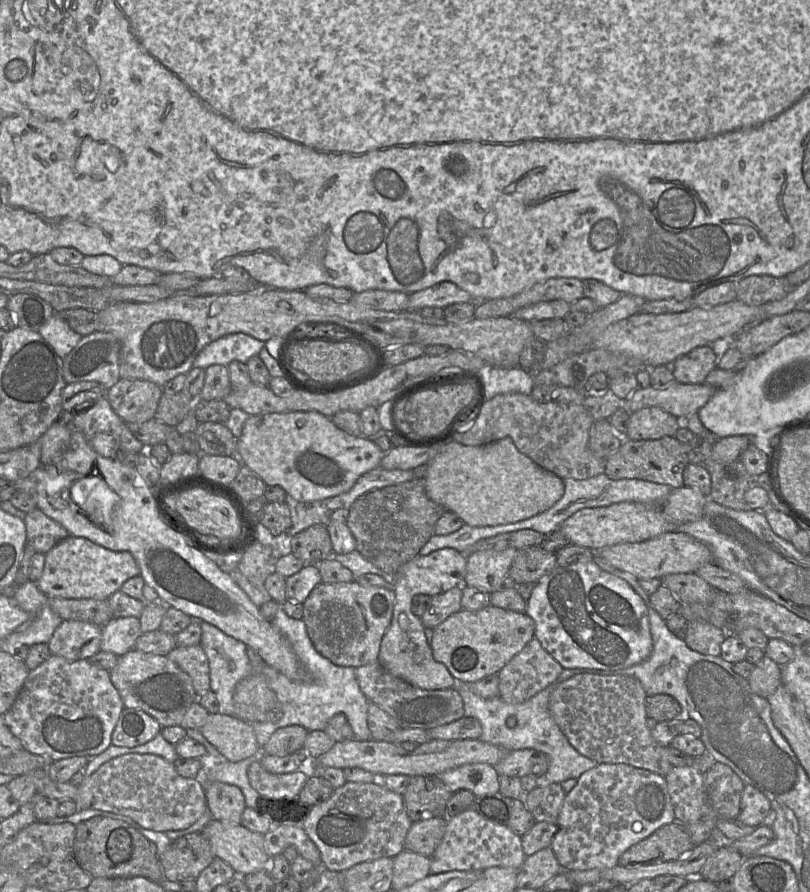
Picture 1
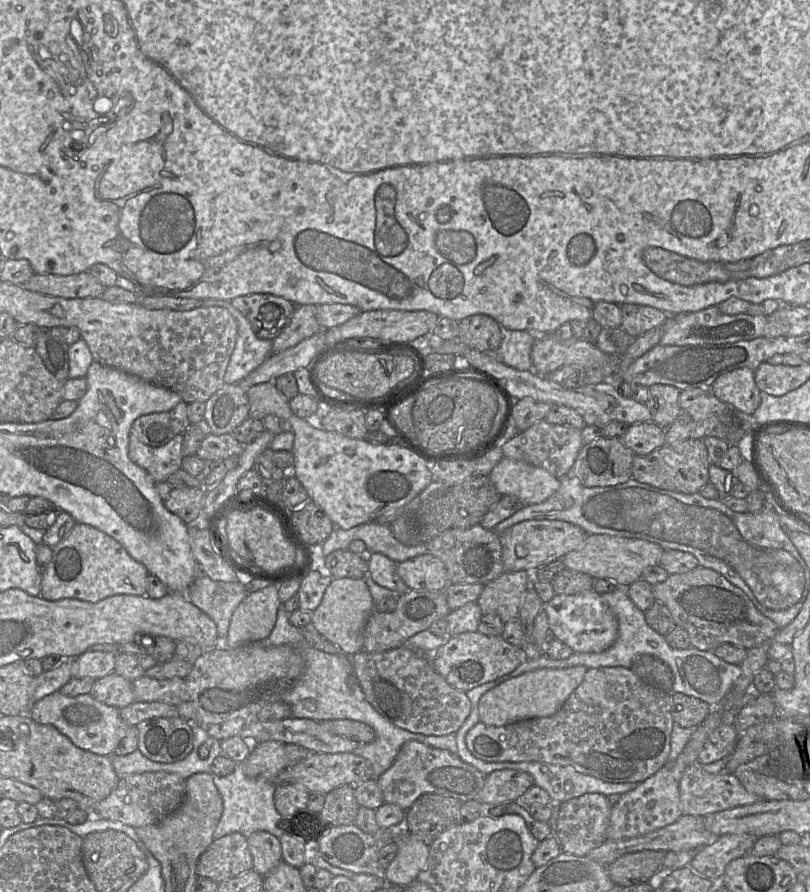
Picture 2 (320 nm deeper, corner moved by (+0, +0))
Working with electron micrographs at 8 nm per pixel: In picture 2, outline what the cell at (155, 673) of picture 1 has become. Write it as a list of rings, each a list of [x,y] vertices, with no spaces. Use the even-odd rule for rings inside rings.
[[[115,672],[97,679],[90,694],[98,701],[117,709],[136,702],[132,681]]]

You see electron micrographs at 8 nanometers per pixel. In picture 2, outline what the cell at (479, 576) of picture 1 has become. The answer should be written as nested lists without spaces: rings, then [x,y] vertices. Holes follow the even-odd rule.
[[[526,570],[503,572],[484,585],[476,602],[481,608],[482,615],[496,613],[505,623],[518,617],[527,588]]]

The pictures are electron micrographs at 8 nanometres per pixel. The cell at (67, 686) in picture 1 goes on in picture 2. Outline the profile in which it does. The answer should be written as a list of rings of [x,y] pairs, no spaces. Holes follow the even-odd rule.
[[[56,691],[33,702],[28,716],[37,723],[54,726],[77,747],[109,757],[130,729],[121,719],[119,709],[98,701],[90,693],[68,697]]]

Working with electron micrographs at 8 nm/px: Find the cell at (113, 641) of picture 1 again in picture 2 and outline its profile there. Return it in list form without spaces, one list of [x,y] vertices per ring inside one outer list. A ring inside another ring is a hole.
[[[87,651],[73,659],[72,678],[94,680],[115,672],[117,654],[104,651]]]

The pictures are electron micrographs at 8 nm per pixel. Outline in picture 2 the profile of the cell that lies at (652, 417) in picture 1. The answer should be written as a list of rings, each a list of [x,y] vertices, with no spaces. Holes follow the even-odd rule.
[[[652,421],[641,422],[630,425],[621,441],[635,455],[646,455],[665,444],[665,433],[666,429]]]

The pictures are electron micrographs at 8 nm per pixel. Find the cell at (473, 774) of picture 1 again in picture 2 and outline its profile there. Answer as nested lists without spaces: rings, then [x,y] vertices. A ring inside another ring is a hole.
[[[417,741],[401,747],[392,766],[377,778],[383,800],[407,810],[423,794],[438,794],[466,802],[478,799],[487,775],[448,750],[432,748]]]

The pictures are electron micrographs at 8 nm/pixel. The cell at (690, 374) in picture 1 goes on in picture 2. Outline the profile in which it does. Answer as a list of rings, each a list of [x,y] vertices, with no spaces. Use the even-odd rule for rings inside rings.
[[[747,367],[721,374],[711,385],[710,391],[738,414],[753,415],[761,402],[754,371]]]

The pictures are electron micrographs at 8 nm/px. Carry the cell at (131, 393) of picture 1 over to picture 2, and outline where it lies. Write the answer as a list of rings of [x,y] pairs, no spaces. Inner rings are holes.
[[[154,412],[138,417],[130,432],[150,447],[163,446],[175,436],[169,412]]]

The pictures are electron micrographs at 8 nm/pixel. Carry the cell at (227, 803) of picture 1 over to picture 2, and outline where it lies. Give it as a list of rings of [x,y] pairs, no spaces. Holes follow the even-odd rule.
[[[256,831],[247,837],[253,870],[267,875],[282,861],[282,849],[277,837],[266,831]]]

